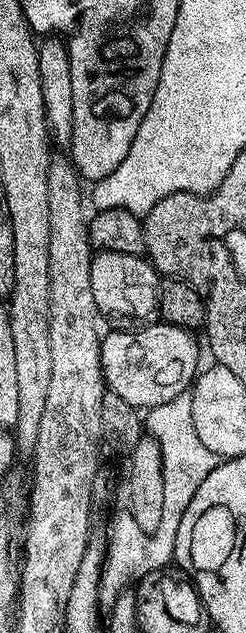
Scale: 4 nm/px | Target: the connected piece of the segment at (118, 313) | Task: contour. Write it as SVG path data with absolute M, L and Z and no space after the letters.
M98 252L91 263L91 295L95 295L95 307L118 330L124 331L156 322L159 317L159 295L162 278L144 256L136 257L126 253Z

